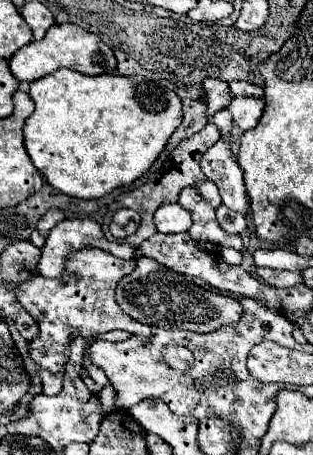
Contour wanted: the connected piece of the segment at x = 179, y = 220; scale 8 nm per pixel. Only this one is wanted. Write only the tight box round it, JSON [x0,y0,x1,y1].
[154,203,192,233]

